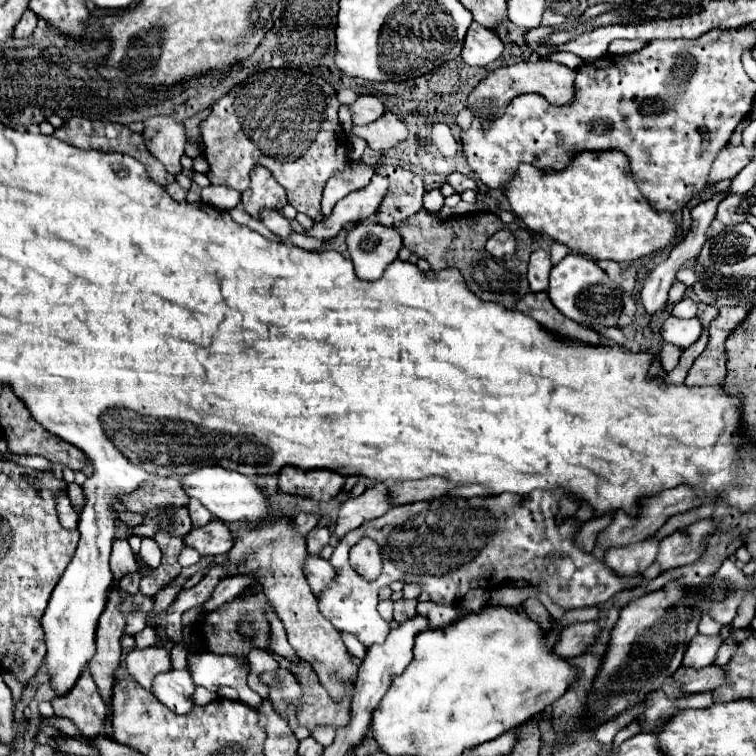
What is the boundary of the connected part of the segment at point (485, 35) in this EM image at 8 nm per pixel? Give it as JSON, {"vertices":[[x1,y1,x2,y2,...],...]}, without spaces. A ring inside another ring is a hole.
{"vertices":[[473,23,467,31,465,43,463,43,463,61,473,67,485,67,487,63,495,61,503,53,503,43,495,29,481,27,479,23]]}

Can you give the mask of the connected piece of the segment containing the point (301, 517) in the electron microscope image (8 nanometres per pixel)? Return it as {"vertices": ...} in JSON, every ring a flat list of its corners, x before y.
{"vertices":[[297,513,295,523,297,523,297,531,301,535,307,535,321,519,321,513]]}

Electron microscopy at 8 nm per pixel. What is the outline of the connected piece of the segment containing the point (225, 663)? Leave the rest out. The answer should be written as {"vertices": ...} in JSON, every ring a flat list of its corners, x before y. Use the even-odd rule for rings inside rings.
{"vertices":[[191,653,189,655,189,671,193,675,195,685,201,685,213,693,219,691,219,687,229,685,237,689,239,701,257,707,259,697,255,691,247,687,247,675,249,675,249,661,241,663,241,659,233,659,233,655,215,655,215,653]]}

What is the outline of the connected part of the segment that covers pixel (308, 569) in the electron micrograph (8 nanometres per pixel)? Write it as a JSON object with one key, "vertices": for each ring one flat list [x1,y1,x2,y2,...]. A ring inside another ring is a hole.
{"vertices":[[307,555,305,563,303,563,303,573,315,595,319,595,335,577,335,569,331,567,331,563,321,557,315,557,315,555]]}

